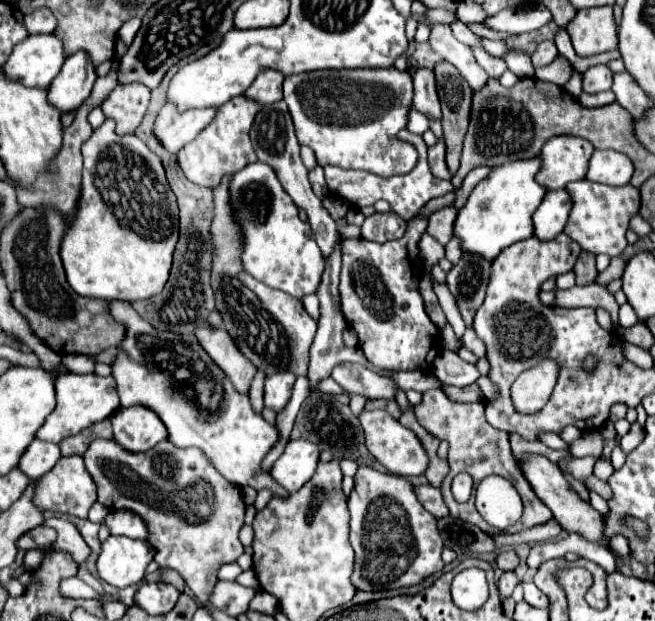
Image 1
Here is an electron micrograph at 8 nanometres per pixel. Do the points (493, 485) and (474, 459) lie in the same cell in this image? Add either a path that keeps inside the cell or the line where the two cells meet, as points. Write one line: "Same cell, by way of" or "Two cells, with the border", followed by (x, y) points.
Two cells, with the border (474, 488), (477, 488), (484, 478), (498, 475), (511, 482), (512, 486), (518, 491), (518, 494), (520, 494)

